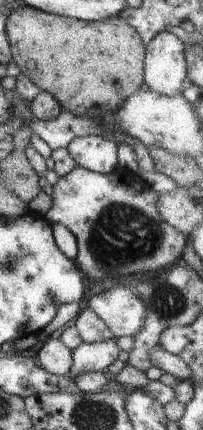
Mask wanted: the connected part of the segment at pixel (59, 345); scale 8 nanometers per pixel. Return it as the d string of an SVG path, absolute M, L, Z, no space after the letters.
M57 335L48 337L46 344L38 350L38 364L54 376L69 375L72 362L70 348Z

